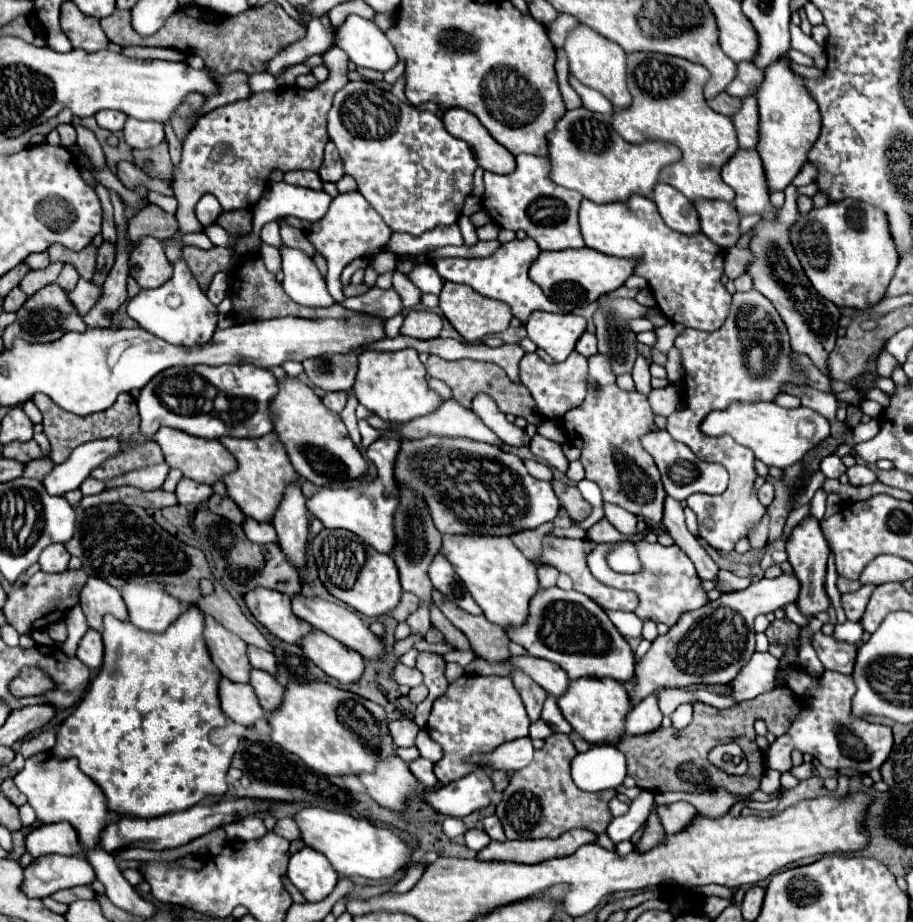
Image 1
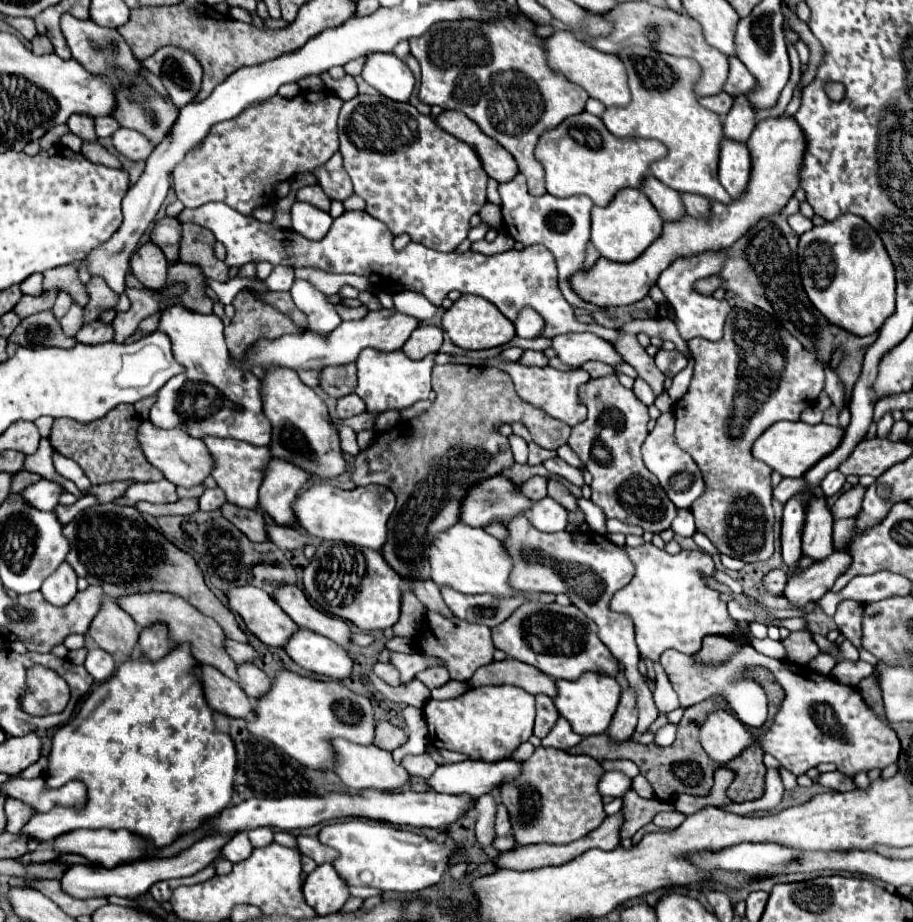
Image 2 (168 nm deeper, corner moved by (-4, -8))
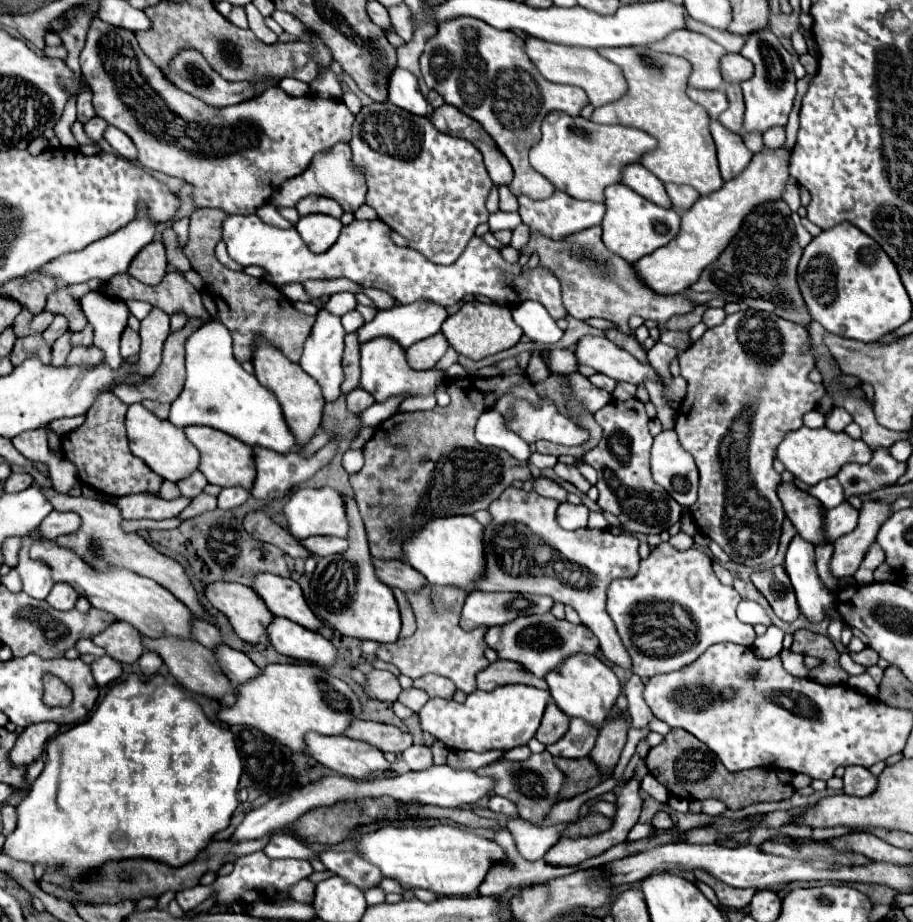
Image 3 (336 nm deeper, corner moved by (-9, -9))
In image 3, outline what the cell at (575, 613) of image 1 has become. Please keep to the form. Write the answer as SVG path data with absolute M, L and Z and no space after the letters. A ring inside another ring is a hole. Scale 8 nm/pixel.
M552 613L528 615L528 617L520 617L520 619L512 621L512 623L506 623L504 627L490 627L486 631L486 643L488 643L488 647L492 647L498 653L500 659L520 663L536 677L542 677L548 671L556 669L570 655L576 655L576 653L594 655L598 651L598 639L592 635L592 631L588 627L572 625L566 619L560 621Z

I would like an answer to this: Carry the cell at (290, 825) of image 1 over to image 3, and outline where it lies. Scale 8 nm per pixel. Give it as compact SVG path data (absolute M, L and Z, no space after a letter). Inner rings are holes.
M324 851L320 853L320 861L342 879L348 879L348 883L356 885L362 891L368 891L376 885L380 885L382 875L372 867L372 863L364 863L360 855L356 853L338 853L338 851Z

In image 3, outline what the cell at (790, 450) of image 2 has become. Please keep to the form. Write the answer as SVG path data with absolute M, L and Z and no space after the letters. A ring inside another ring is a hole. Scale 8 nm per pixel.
M800 427L798 431L792 431L784 437L784 441L778 445L776 455L794 477L800 477L806 485L816 485L822 479L836 477L846 463L868 463L872 459L872 449L864 441L856 441L846 433L834 433L826 427Z

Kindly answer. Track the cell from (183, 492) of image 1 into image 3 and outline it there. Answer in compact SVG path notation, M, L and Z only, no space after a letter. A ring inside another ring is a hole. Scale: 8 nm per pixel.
M228 487L228 489L220 491L218 507L220 509L232 509L232 507L242 505L248 497L250 497L250 493L244 491L244 487Z

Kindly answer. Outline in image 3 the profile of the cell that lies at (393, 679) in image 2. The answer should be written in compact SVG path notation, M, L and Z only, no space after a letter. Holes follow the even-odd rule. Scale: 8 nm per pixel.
M372 669L364 677L366 677L366 683L362 685L362 689L370 699L378 699L386 703L394 703L398 699L402 687L398 685L398 679L390 671Z

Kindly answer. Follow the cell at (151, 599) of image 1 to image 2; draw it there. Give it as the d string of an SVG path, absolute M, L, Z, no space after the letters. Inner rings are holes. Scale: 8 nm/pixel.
M151 622L151 626L145 626L139 634L139 650L149 660L159 660L171 650L171 640L167 638L167 626L161 626L163 622Z

